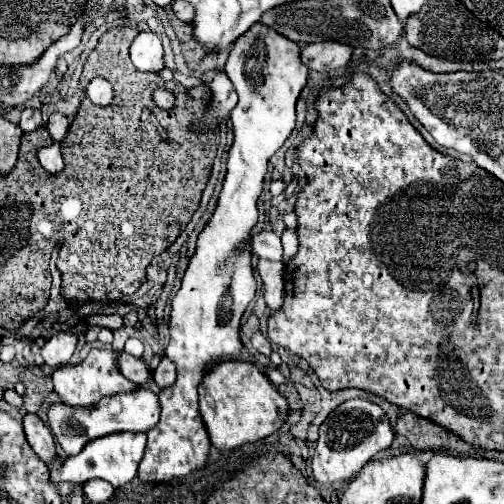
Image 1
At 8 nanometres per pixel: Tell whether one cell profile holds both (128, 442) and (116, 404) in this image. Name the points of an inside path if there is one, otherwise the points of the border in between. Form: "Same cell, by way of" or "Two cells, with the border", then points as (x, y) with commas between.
Two cells, with the border (67, 458), (76, 457), (89, 441), (104, 437), (105, 435), (125, 431), (145, 432), (147, 434)

